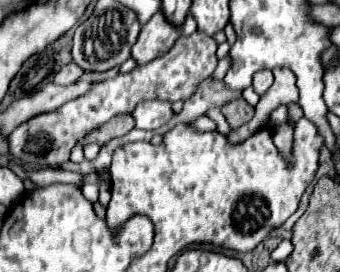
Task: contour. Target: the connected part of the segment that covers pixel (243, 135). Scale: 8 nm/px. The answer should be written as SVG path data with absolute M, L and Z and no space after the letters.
M277 67L277 69L273 69L273 75L275 75L275 83L269 87L269 91L265 95L261 95L261 99L255 107L253 119L249 123L229 131L227 137L229 137L231 143L245 141L249 135L253 135L265 121L269 121L271 111L275 107L289 105L289 103L299 99L299 91L297 91L297 85L295 85L295 73L291 69Z

